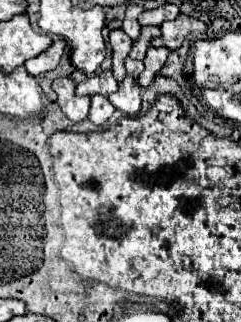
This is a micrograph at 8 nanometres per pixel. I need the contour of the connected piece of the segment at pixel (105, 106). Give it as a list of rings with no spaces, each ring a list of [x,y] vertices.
[[[93,96],[91,98],[91,110],[89,110],[89,120],[97,126],[105,124],[111,114],[115,112],[115,106],[107,100],[107,96]]]

